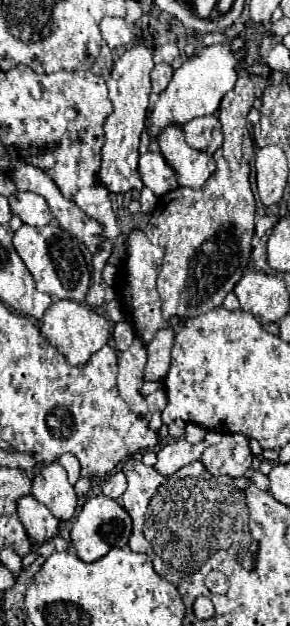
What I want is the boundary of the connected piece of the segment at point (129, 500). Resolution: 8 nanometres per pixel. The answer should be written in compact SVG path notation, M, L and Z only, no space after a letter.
M135 457L125 459L123 473L127 477L127 489L121 495L121 505L133 519L135 531L141 531L141 527L145 527L145 511L151 503L151 497L161 485L165 485L165 475L161 475L155 467L143 465Z

